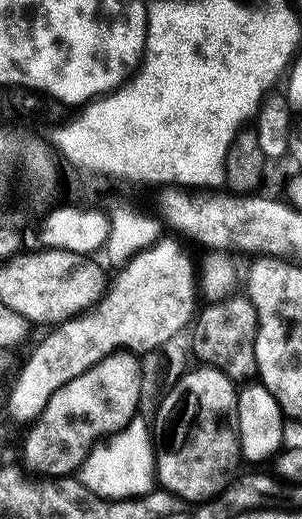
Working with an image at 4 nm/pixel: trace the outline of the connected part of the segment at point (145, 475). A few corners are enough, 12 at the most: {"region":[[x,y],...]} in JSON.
{"region":[[148,420],[97,441],[77,473],[110,500],[157,482]]}

